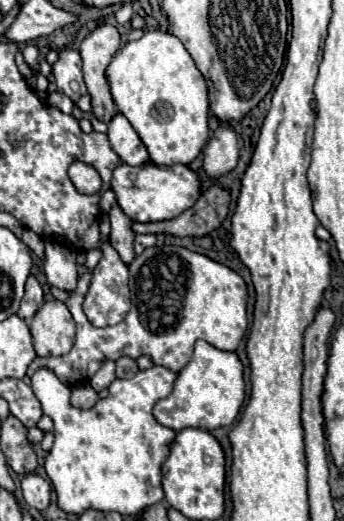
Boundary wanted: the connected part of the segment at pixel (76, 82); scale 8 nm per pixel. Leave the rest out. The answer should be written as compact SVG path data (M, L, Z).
M65 49L59 53L59 61L53 65L55 85L73 101L79 101L87 93L81 75L81 57L75 49Z

